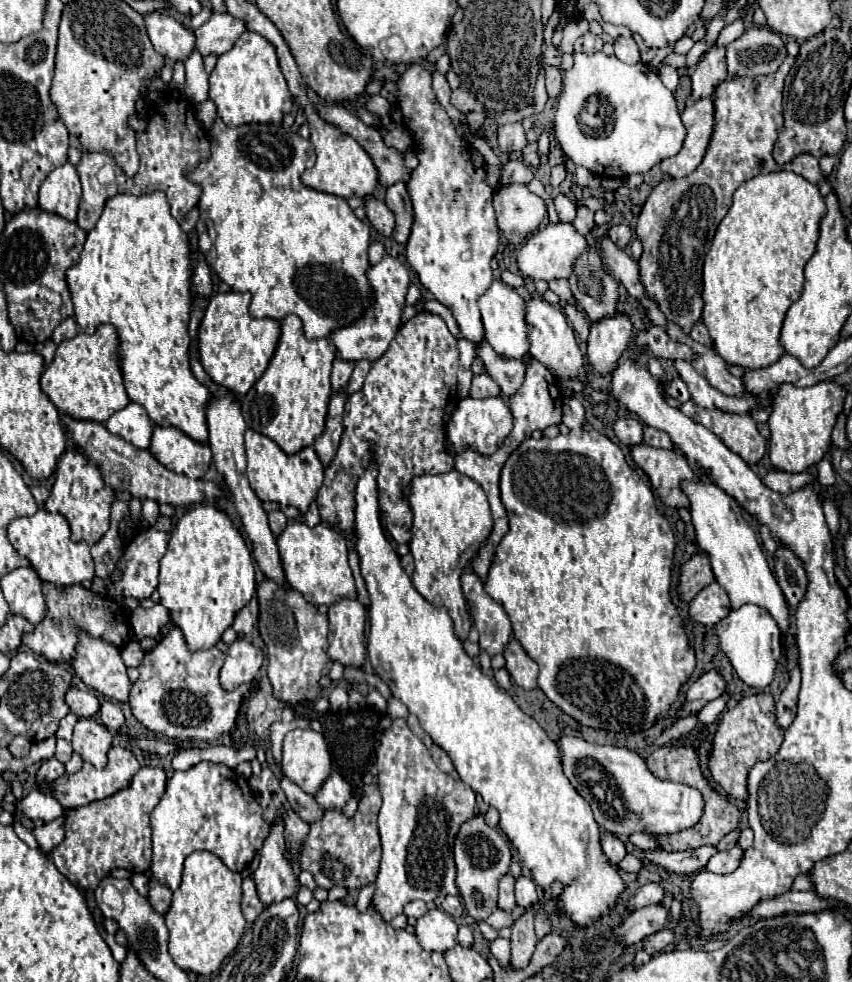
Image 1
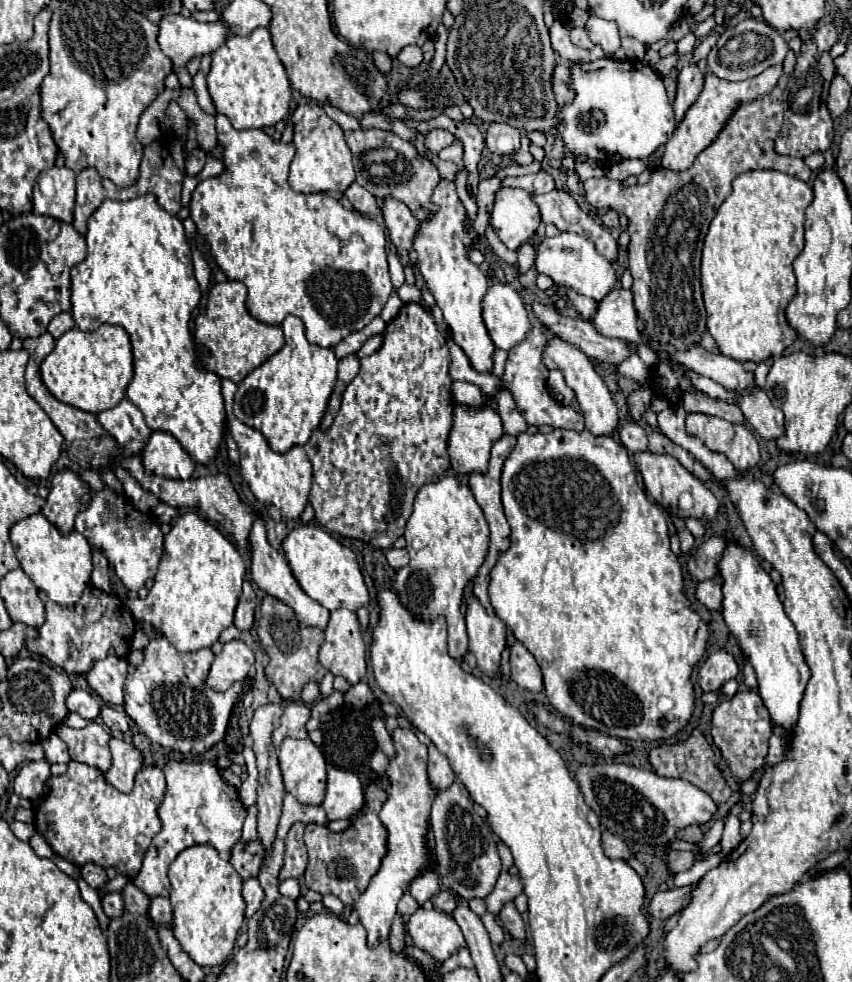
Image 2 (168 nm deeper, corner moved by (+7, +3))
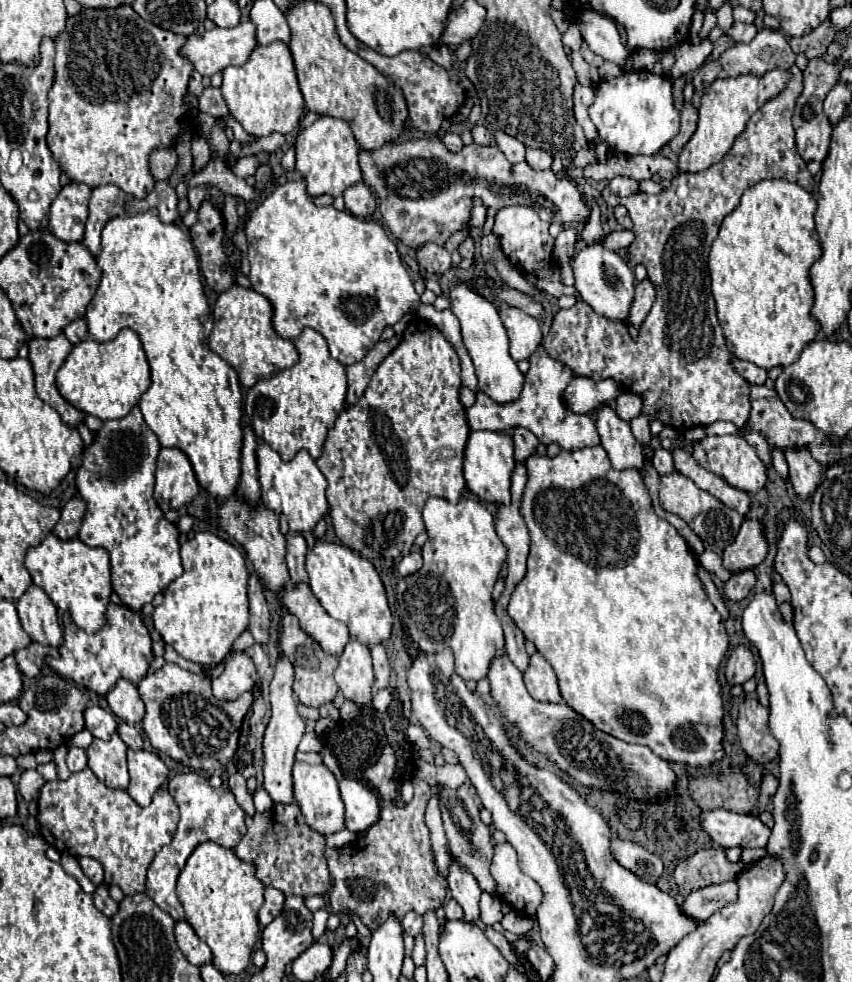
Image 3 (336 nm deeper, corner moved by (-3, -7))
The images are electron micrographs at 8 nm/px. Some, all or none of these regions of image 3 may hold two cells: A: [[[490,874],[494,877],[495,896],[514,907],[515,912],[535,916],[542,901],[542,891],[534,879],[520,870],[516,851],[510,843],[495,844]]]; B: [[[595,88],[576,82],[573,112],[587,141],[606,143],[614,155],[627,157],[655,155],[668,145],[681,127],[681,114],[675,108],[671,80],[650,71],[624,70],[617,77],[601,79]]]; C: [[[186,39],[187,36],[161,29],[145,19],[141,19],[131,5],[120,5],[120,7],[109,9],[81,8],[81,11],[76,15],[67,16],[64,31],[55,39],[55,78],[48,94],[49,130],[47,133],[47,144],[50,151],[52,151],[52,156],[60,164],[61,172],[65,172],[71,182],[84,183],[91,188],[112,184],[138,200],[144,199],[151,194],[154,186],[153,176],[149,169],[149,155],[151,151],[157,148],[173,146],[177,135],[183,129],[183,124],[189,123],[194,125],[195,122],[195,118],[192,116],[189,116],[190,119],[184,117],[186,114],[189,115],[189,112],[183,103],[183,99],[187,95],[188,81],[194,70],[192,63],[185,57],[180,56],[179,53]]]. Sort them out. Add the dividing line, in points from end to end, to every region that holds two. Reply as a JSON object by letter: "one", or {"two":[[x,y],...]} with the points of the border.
{"A":"one","B":{"two":[[594,88],[593,100],[587,108],[589,118],[596,131],[596,135],[591,142]]},"C":"one"}

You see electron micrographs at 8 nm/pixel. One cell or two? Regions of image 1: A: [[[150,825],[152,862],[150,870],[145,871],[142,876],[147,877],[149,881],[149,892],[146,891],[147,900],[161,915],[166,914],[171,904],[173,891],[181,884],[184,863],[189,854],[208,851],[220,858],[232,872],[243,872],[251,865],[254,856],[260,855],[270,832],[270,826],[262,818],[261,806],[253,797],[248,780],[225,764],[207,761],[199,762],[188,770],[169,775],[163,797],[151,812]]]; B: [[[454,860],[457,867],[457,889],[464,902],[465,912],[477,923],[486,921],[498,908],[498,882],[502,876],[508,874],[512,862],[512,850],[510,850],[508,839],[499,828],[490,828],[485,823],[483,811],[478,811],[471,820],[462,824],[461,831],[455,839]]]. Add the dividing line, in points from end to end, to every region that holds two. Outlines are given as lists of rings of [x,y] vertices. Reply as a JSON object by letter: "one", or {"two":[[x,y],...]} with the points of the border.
{"A":{"two":[[150,870],[151,875],[155,879],[164,883],[172,891]]},"B":"one"}

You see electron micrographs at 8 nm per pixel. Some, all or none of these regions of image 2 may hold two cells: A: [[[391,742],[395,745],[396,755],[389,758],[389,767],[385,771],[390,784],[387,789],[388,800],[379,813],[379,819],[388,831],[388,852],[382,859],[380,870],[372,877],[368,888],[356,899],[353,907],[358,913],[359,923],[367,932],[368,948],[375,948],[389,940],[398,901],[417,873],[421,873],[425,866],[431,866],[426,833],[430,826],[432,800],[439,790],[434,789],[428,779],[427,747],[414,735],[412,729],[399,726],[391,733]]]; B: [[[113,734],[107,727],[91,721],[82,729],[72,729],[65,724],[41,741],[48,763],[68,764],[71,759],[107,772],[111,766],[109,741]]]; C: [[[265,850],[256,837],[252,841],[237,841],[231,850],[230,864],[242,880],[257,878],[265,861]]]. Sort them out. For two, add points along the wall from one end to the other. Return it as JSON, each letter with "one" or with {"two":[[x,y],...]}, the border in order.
{"A":"one","B":{"two":[[55,731],[55,734],[67,746],[68,754],[71,758]]},"C":"one"}

